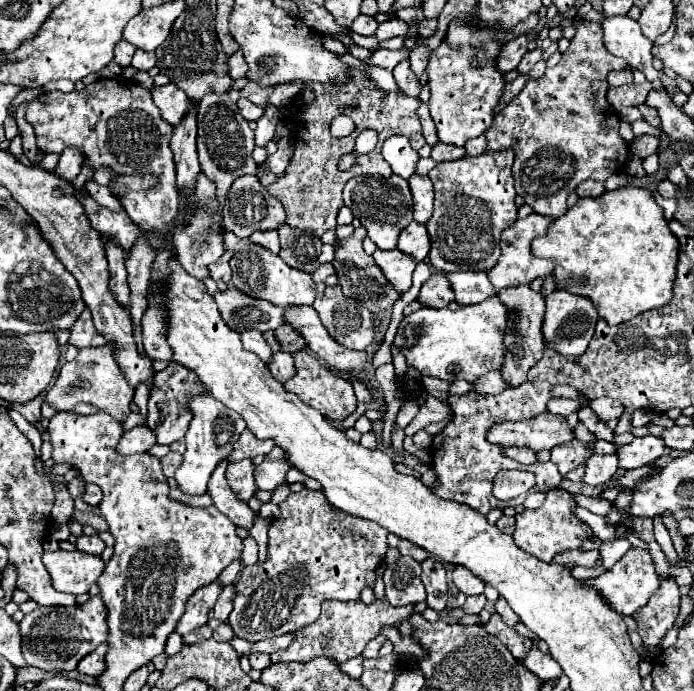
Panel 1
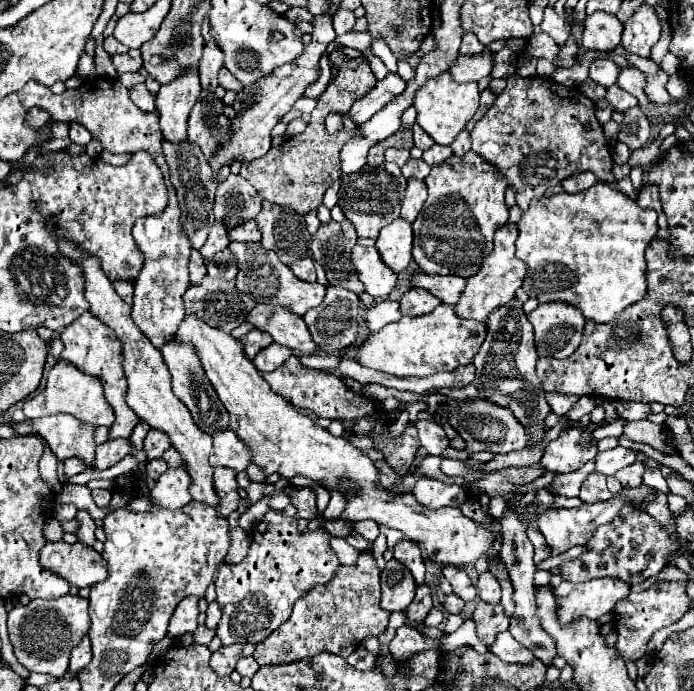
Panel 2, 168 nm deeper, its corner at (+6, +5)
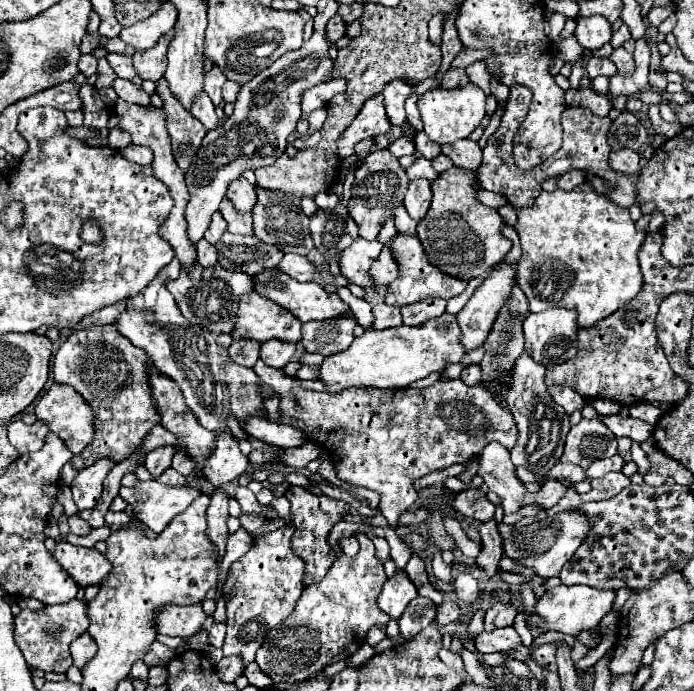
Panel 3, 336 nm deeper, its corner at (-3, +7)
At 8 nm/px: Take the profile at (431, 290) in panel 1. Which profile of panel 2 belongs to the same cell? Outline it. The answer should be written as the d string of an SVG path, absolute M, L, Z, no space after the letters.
M420 287L408 289L400 299L400 311L404 315L426 315L438 305L440 305L440 299L436 299L430 291Z

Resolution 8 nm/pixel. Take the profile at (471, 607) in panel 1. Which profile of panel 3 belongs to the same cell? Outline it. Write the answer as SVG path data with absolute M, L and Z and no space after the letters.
M445 601L445 603L441 603L439 607L437 607L437 615L435 615L435 625L437 627L443 627L443 625L447 625L447 623L451 623L451 621L457 621L457 617L459 617L459 607L457 607L457 603L453 603L453 601Z

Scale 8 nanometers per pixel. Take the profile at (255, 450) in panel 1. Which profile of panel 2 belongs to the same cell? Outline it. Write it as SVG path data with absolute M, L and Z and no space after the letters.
M232 429L218 431L214 435L214 447L210 453L212 467L232 467L236 471L244 471L250 459L250 449L238 439L238 435Z

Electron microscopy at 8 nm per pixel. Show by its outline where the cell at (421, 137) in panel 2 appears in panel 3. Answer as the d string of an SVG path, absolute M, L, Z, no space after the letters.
M423 131L415 135L415 147L417 147L417 151L419 151L425 159L429 159L429 161L433 161L433 159L441 153L441 147L439 147L437 143L433 143Z

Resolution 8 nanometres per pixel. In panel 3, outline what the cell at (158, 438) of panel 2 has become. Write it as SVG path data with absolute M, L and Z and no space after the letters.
M153 449L147 453L143 465L153 475L153 479L157 479L167 467L171 467L173 453L175 453L175 449Z

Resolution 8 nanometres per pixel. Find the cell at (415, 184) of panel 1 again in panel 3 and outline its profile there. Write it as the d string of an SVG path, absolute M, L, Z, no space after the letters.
M415 179L409 183L405 193L405 209L415 219L421 221L431 205L431 183L427 179Z

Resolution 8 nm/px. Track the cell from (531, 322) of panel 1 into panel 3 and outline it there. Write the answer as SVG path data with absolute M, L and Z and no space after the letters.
M521 355L517 359L517 369L513 369L513 385L507 389L509 405L513 405L513 413L517 413L517 443L511 449L511 461L513 465L521 465L535 473L537 477L545 477L551 467L555 467L563 453L565 435L569 433L569 415L561 405L553 401L553 397L547 393L547 385L543 381L545 367L537 365L529 355Z

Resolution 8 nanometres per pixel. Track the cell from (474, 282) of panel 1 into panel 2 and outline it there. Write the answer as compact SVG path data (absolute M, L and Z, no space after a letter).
M418 271L412 277L412 285L428 289L446 305L456 305L466 287L466 279L456 275L428 275L424 271Z

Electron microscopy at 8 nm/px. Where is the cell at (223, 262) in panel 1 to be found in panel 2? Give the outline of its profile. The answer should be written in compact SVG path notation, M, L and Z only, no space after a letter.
M214 223L210 233L208 233L208 241L204 243L204 247L200 249L200 255L204 257L204 263L212 263L214 255L224 251L228 247L230 239L228 239L228 231L222 223Z

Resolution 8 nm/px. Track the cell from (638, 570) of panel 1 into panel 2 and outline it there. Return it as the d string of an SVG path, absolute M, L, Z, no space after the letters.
M600 577L600 579L590 579L584 583L572 583L572 581L562 581L556 589L558 597L558 615L562 623L570 623L576 617L590 617L590 619L600 619L602 615L608 615L614 611L616 603L624 597L630 595L630 585L622 581L620 577Z

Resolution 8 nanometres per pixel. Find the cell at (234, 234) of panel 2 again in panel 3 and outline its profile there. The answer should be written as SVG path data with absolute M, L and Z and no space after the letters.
M227 197L219 203L219 211L221 211L223 219L227 221L227 231L239 233L239 235L253 235L251 213L241 213L239 215L239 211L235 211L235 207L231 205L231 201Z

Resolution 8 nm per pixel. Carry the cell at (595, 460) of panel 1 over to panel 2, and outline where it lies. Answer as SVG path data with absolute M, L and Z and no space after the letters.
M590 459L590 461L586 461L578 471L558 475L558 477L552 481L550 489L552 489L556 495L578 497L582 483L588 479L588 475L590 475L590 473L594 473L594 467L596 467L596 459Z

